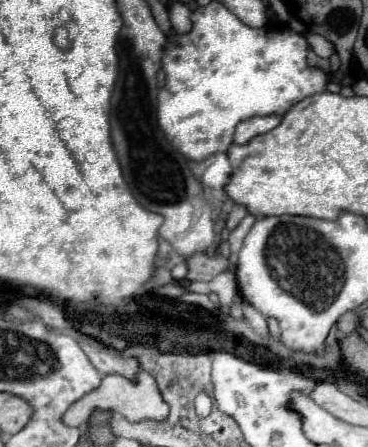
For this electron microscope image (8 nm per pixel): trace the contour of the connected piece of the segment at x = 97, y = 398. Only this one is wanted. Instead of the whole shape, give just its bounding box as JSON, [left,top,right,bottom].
[62,370,168,428]

